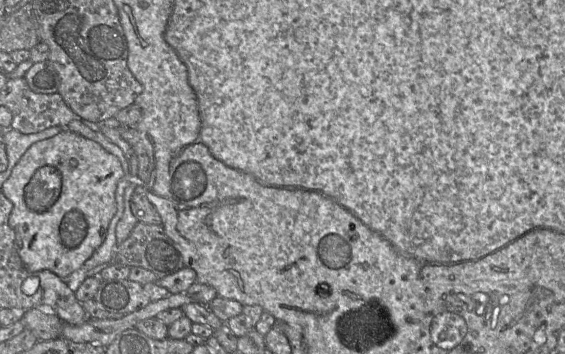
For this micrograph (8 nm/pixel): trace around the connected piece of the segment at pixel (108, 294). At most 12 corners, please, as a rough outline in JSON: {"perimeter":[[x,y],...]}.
{"perimeter":[[101,280],[94,301],[110,319],[151,302],[143,285]]}

